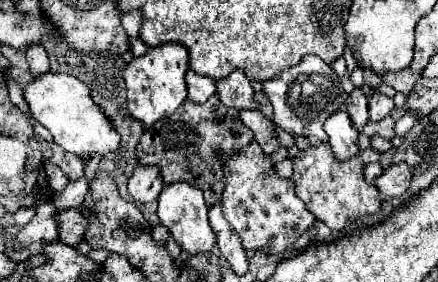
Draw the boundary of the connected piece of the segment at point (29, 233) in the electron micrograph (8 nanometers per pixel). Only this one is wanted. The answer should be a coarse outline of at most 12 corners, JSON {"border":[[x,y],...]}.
{"border":[[36,208],[36,216],[18,230],[18,248],[56,242],[56,208]]}

